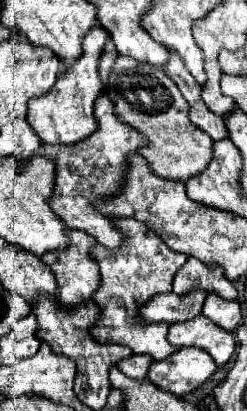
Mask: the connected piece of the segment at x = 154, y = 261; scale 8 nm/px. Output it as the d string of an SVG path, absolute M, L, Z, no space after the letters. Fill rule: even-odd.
M115 218L113 222L115 226L119 226L119 230L123 230L123 236L127 238L127 242L123 242L119 250L107 250L105 246L99 246L99 244L91 246L91 256L97 258L99 274L101 274L101 286L99 290L95 290L95 296L93 296L95 304L101 310L101 316L99 316L99 322L91 326L91 336L97 342L107 342L107 340L119 342L123 346L129 346L135 354L149 354L155 360L163 360L167 358L167 354L173 354L175 350L179 350L177 346L171 346L167 342L169 324L165 322L143 324L137 318L137 308L147 304L151 296L159 292L171 292L175 272L179 270L179 266L183 266L183 262L187 262L189 256L171 250L159 236L155 236L155 232L147 230L143 222L137 222L131 218L127 220Z

